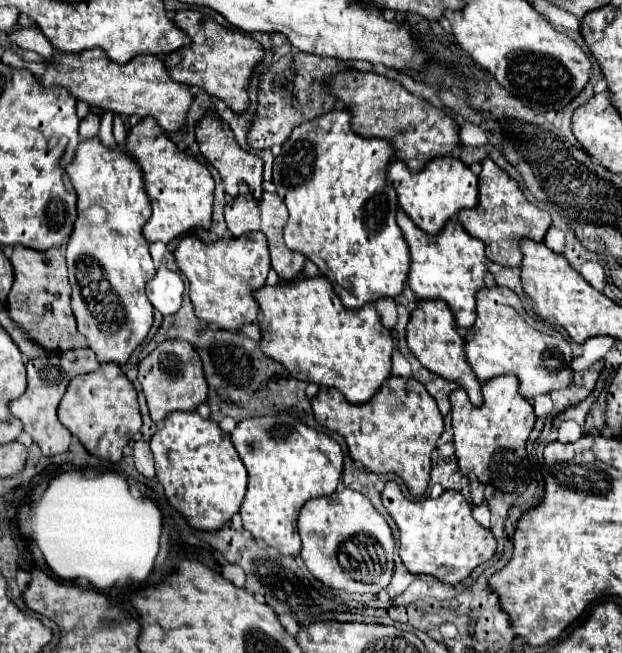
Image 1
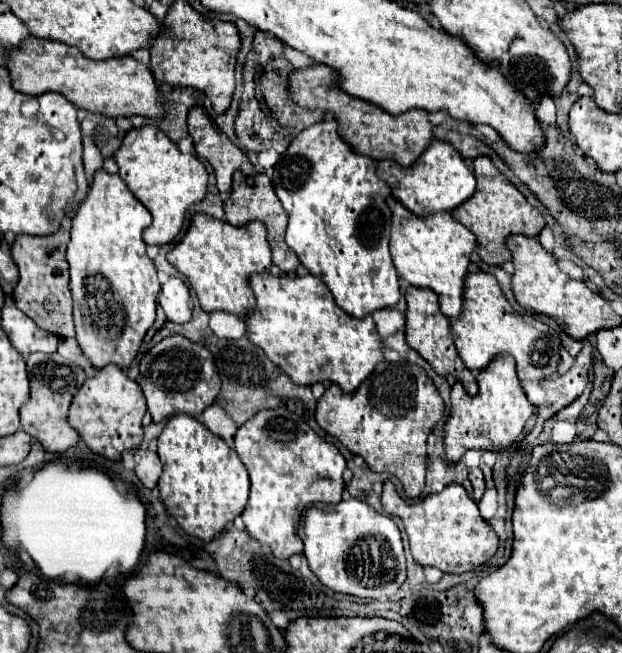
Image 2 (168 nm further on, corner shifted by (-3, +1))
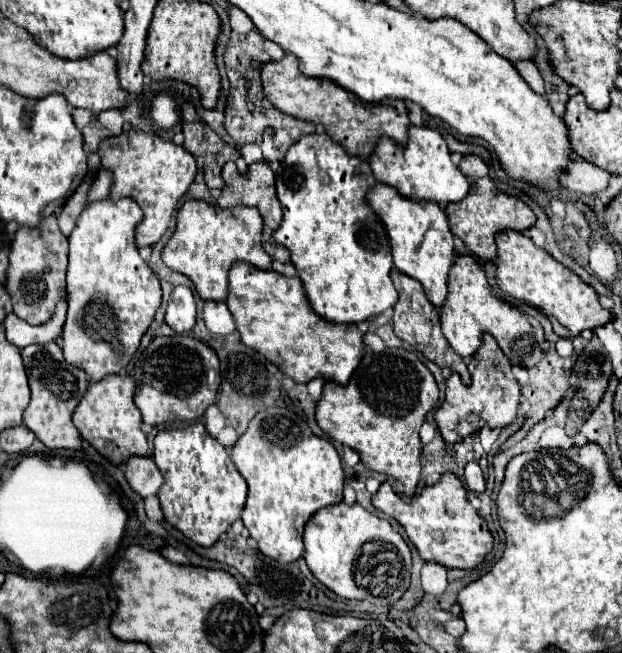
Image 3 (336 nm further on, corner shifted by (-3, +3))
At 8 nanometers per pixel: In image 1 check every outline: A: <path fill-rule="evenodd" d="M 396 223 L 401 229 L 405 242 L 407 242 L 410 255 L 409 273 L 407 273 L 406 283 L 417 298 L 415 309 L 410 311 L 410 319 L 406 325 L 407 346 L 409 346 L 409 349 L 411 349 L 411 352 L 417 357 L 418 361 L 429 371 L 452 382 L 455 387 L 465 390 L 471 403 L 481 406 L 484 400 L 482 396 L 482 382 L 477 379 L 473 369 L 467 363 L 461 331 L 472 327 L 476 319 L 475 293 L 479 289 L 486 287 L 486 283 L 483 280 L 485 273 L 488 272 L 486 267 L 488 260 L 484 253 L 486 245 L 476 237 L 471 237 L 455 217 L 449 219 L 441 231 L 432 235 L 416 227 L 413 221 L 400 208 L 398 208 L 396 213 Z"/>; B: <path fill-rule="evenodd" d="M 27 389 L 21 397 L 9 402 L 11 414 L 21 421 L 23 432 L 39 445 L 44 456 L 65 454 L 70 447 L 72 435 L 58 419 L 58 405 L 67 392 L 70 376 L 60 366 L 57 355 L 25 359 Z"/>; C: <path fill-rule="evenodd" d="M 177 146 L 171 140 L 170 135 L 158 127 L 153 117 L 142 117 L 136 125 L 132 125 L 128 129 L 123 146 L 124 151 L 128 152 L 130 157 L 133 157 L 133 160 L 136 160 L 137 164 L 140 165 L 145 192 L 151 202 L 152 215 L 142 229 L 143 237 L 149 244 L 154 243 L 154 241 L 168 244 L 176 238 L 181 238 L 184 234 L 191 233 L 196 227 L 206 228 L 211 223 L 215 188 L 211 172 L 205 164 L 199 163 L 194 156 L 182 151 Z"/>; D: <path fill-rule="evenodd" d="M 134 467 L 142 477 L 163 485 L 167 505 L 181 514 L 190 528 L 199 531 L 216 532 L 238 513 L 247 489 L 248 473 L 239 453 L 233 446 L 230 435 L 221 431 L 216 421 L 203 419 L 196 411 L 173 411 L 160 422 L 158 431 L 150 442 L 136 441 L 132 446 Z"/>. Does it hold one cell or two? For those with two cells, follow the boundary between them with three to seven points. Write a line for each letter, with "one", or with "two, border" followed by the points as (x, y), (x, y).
A: two, border (417, 300), (419, 298), (439, 298), (448, 307), (455, 323), (461, 330)
B: one
C: one
D: two, border (150, 442), (149, 447), (153, 456), (155, 480)

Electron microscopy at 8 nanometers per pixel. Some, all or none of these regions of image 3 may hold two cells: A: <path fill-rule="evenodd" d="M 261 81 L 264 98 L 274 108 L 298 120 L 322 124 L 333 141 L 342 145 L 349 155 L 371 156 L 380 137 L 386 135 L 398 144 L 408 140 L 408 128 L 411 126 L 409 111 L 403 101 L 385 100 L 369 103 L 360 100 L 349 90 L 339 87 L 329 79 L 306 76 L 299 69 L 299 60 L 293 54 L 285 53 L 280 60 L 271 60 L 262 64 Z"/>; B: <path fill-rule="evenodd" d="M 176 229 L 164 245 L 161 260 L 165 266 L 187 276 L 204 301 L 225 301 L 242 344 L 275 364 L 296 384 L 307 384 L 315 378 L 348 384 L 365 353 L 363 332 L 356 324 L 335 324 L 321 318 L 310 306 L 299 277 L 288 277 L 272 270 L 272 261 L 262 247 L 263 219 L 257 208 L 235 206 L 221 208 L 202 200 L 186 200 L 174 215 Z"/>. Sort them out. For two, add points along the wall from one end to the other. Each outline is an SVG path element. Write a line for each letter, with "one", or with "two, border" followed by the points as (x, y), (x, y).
A: one
B: two, border (271, 269), (260, 268), (243, 260), (236, 261), (228, 270), (225, 300)

